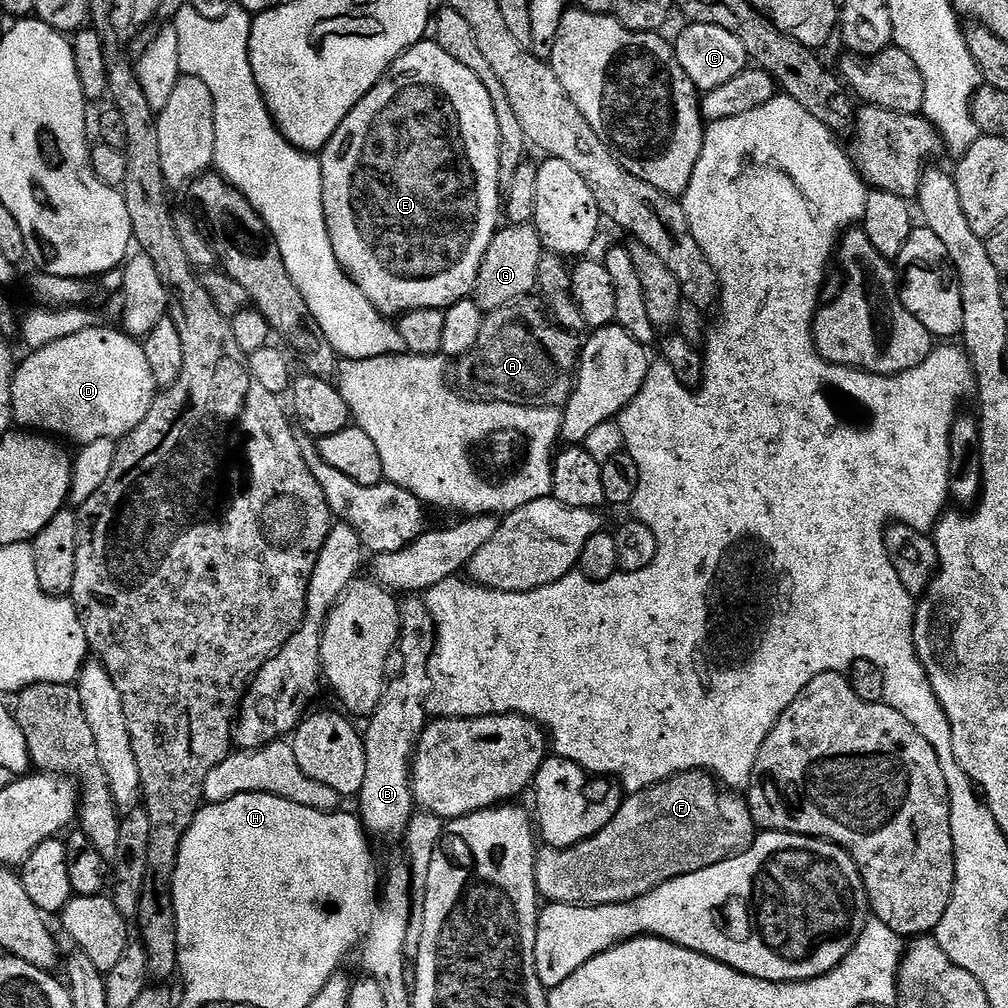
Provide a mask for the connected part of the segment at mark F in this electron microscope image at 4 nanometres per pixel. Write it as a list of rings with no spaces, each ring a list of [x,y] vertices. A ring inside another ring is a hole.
[[[703,770],[680,772],[677,776],[663,780],[663,782],[654,785],[652,788],[644,788],[641,792],[631,793],[621,803],[618,814],[614,814],[614,818],[610,818],[610,822],[606,822],[606,826],[602,826],[602,830],[598,830],[598,834],[594,834],[590,838],[586,838],[569,848],[541,847],[536,853],[536,890],[548,904],[569,904],[579,908],[593,908],[594,906],[606,906],[607,904],[625,904],[650,894],[650,890],[662,886],[662,882],[670,882],[682,874],[694,874],[694,870],[706,870],[706,866],[714,866],[718,862],[737,856],[755,842],[757,835],[756,823],[750,814],[750,806],[747,799],[743,795],[721,786],[715,776]]]

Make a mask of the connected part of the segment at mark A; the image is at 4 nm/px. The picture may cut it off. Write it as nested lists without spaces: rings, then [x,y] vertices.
[[[531,295],[523,296],[485,315],[482,332],[478,334],[478,342],[474,342],[471,353],[455,361],[456,376],[461,384],[459,387],[472,388],[476,384],[480,391],[477,393],[483,394],[487,399],[510,402],[523,408],[560,408],[568,403],[568,398],[572,395],[581,347],[581,341],[573,333],[560,327],[548,315],[539,299]]]

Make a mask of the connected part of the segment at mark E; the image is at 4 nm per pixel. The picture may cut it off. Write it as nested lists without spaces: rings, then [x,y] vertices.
[[[425,38],[408,51],[401,54],[388,68],[388,75],[379,80],[346,114],[342,126],[334,130],[330,142],[319,153],[322,166],[322,206],[326,214],[326,226],[330,230],[330,242],[334,246],[334,254],[344,267],[344,272],[370,298],[370,302],[382,315],[399,318],[406,312],[423,308],[447,308],[454,302],[473,295],[476,279],[482,266],[482,258],[486,258],[486,250],[502,224],[502,189],[500,186],[500,167],[498,166],[498,118],[494,114],[494,102],[490,102],[490,94],[486,86],[474,74],[474,70],[466,70],[462,62],[454,62],[442,46]]]

